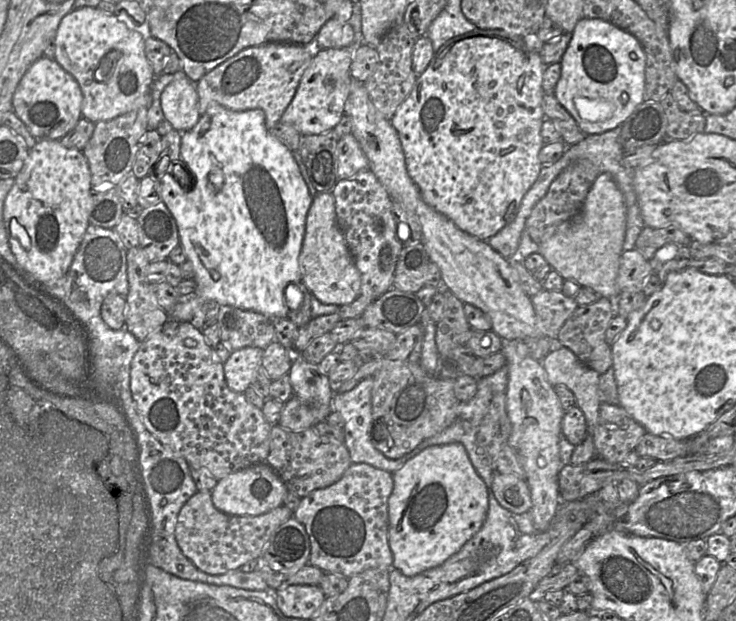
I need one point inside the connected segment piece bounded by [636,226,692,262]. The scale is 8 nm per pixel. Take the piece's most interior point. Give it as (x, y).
(651, 240)

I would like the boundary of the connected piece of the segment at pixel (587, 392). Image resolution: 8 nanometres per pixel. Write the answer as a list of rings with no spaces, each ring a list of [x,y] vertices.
[[[564,346],[550,352],[541,363],[552,386],[564,385],[574,394],[576,407],[582,410],[586,419],[587,434],[593,437],[601,405],[600,374],[582,363],[570,349]]]

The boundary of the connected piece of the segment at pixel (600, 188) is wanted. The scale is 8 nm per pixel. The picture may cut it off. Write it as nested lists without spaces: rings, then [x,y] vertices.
[[[610,173],[597,176],[580,212],[571,220],[562,223],[555,233],[539,245],[539,253],[564,280],[576,282],[581,287],[595,291],[600,297],[616,300],[620,294],[617,275],[626,231],[626,206],[624,196]]]

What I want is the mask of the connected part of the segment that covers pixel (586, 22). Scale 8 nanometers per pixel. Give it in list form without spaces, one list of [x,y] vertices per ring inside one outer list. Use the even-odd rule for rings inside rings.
[[[598,18],[580,19],[571,32],[571,40],[562,56],[561,77],[554,97],[575,119],[583,133],[602,134],[621,126],[635,108],[644,102],[646,55],[639,40],[631,33]]]

